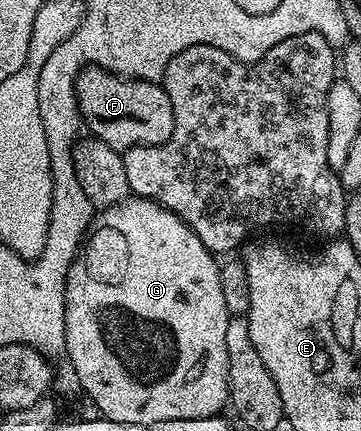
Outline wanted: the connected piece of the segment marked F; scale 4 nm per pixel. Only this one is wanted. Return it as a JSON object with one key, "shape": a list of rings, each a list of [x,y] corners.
{"shape":[[[84,66],[75,77],[75,99],[92,136],[120,153],[130,147],[159,147],[169,141],[175,118],[162,82],[117,75],[103,67]]]}

